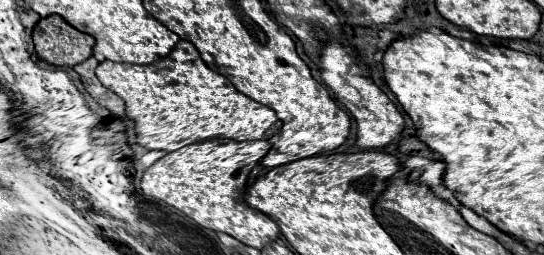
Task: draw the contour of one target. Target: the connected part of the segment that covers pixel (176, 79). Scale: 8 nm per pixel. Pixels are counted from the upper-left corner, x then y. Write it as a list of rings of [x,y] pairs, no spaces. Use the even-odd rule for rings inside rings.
[[[180,40],[178,50],[170,52],[170,56],[150,66],[104,60],[96,68],[96,76],[108,90],[112,90],[124,100],[126,116],[136,122],[136,134],[138,134],[136,142],[146,150],[172,152],[182,146],[202,142],[208,138],[220,138],[220,136],[230,138],[230,140],[270,140],[282,128],[282,122],[278,120],[274,110],[240,94],[220,72],[208,68],[202,62],[200,52],[194,48],[194,44],[186,40]]]

